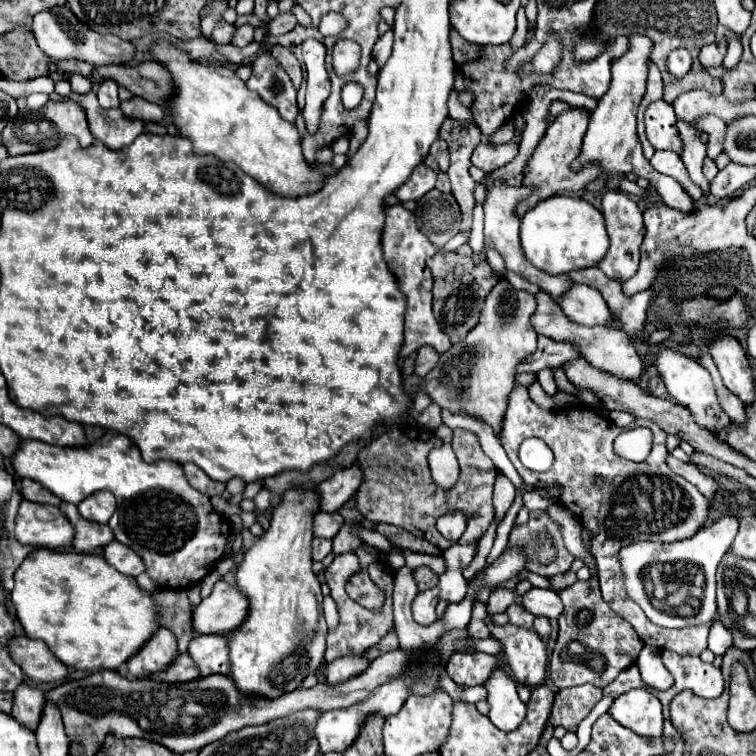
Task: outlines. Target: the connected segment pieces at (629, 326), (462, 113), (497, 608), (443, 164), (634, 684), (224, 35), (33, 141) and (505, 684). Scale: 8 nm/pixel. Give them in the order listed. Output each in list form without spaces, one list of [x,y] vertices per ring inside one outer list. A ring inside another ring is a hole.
[[[583,268],[583,270],[575,270],[567,274],[573,282],[579,284],[589,284],[595,290],[601,292],[601,296],[605,298],[607,306],[611,308],[611,312],[617,316],[621,328],[631,336],[631,338],[639,338],[643,324],[645,324],[645,310],[649,306],[649,302],[653,300],[655,290],[643,290],[633,298],[623,296],[621,292],[621,284],[617,284],[615,280],[609,280],[599,268]]]
[[[455,89],[451,91],[447,105],[450,117],[461,120],[461,122],[471,122],[473,120],[470,110],[460,104],[458,92]]]
[[[495,588],[491,592],[489,604],[487,604],[487,612],[495,614],[495,612],[505,612],[507,606],[515,604],[517,598],[517,590],[515,588]]]
[[[435,140],[433,142],[433,146],[431,146],[431,152],[429,152],[435,160],[437,160],[437,164],[439,164],[439,168],[445,172],[447,168],[449,168],[449,152],[447,152],[447,144],[445,144],[445,140]]]
[[[633,664],[629,670],[621,672],[621,676],[617,676],[617,680],[613,680],[611,686],[607,686],[603,692],[613,692],[613,694],[623,694],[629,688],[647,688],[647,684],[641,680],[637,666]]]
[[[221,20],[221,22],[217,22],[217,26],[213,30],[213,40],[219,42],[219,44],[229,44],[235,36],[235,30],[237,30],[235,24],[229,24],[229,22]]]
[[[49,100],[41,110],[21,112],[15,120],[11,120],[3,130],[3,144],[7,146],[11,156],[21,156],[21,154],[39,152],[45,148],[55,148],[59,144],[59,140],[67,134],[77,136],[77,140],[85,148],[93,144],[93,134],[87,126],[87,114],[81,108],[81,104],[77,104],[75,100],[67,100],[67,102],[51,102]]]
[[[497,666],[483,686],[487,688],[489,720],[505,732],[517,728],[525,718],[527,708],[517,696],[515,680],[501,666]]]

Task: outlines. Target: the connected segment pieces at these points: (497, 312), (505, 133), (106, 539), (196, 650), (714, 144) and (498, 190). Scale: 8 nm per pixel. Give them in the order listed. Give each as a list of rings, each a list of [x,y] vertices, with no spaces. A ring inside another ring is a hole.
[[[501,278],[485,298],[479,324],[465,336],[463,342],[453,344],[449,352],[441,354],[437,368],[433,368],[429,376],[407,376],[405,390],[415,396],[419,386],[425,384],[425,390],[435,404],[447,408],[449,412],[467,412],[491,426],[495,436],[501,438],[507,400],[517,378],[517,366],[537,348],[537,332],[533,332],[533,326],[529,324],[533,312],[533,294],[515,292],[511,284]]]
[[[509,120],[509,124],[503,124],[503,128],[501,128],[501,132],[497,132],[497,136],[491,136],[491,142],[507,144],[507,142],[511,142],[511,138],[513,138],[513,122]]]
[[[61,502],[59,508],[69,518],[71,526],[75,530],[71,546],[77,552],[91,552],[91,550],[101,548],[113,540],[113,532],[107,524],[93,524],[93,522],[81,518],[81,514],[77,512],[77,506],[73,506],[69,502]]]
[[[195,636],[189,644],[189,656],[197,664],[201,676],[229,674],[229,656],[221,636]]]
[[[703,116],[695,128],[705,130],[709,134],[709,158],[717,158],[723,152],[723,140],[725,140],[725,122],[717,120],[717,116]]]
[[[491,176],[485,178],[485,184],[487,184],[487,196],[485,196],[485,202],[483,202],[483,208],[485,208],[485,240],[489,244],[493,244],[493,248],[503,256],[507,270],[521,272],[521,276],[525,280],[535,282],[541,290],[549,292],[549,296],[553,296],[553,298],[563,296],[569,290],[571,280],[565,274],[563,276],[549,276],[547,272],[541,272],[539,268],[533,268],[533,264],[529,264],[529,260],[525,260],[525,254],[521,252],[521,244],[519,244],[519,216],[517,216],[515,208],[535,188],[531,188],[531,186],[519,186],[519,188],[515,188],[515,186],[509,186],[505,180],[491,178]]]

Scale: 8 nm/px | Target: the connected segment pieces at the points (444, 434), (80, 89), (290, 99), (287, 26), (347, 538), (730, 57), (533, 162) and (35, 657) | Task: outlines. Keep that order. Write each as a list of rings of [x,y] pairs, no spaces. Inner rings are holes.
[[[441,424],[436,430],[435,435],[441,438],[443,446],[435,448],[429,452],[429,468],[435,484],[439,488],[453,488],[455,482],[459,480],[459,462],[457,456],[451,450],[451,440],[453,431],[445,424]]]
[[[73,74],[73,76],[69,78],[69,82],[71,82],[71,90],[77,92],[77,94],[87,94],[87,92],[91,92],[91,88],[93,88],[91,78],[81,76],[81,74]]]
[[[261,52],[255,62],[251,64],[251,78],[247,80],[247,88],[255,90],[263,102],[275,106],[287,122],[295,122],[299,116],[297,106],[297,90],[285,68],[277,64],[271,52]]]
[[[289,10],[289,12],[279,12],[277,18],[269,20],[269,24],[267,24],[271,36],[281,36],[281,34],[285,34],[285,32],[291,32],[295,26],[297,26],[297,18],[295,18],[293,10]]]
[[[343,524],[341,530],[337,532],[337,536],[333,538],[333,554],[353,552],[359,544],[361,544],[361,540],[351,534],[351,526],[349,524]]]
[[[735,35],[729,42],[727,54],[722,62],[722,66],[726,69],[735,67],[739,63],[742,51],[741,37]]]
[[[571,108],[561,112],[547,128],[541,144],[537,146],[533,158],[529,160],[527,168],[525,168],[525,180],[523,184],[533,184],[537,186],[537,192],[533,196],[529,196],[529,200],[525,200],[525,204],[521,204],[521,208],[517,208],[517,212],[521,212],[521,216],[533,208],[539,200],[545,200],[561,190],[581,190],[585,188],[591,180],[595,180],[601,174],[601,168],[597,164],[585,164],[581,170],[573,170],[571,164],[579,158],[581,152],[581,144],[583,144],[583,136],[589,124],[589,110],[585,108]]]
[[[13,636],[7,642],[7,650],[23,674],[33,682],[57,682],[67,676],[67,666],[57,660],[45,642],[31,640],[27,636]]]

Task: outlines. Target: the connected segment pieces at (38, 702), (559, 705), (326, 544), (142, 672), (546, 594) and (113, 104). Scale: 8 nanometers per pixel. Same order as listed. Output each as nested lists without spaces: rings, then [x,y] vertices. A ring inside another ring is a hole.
[[[21,684],[15,692],[13,692],[13,716],[17,716],[17,720],[21,720],[21,724],[27,724],[29,728],[37,728],[39,718],[41,718],[41,710],[43,710],[43,702],[45,696],[39,688]]]
[[[593,684],[563,688],[555,696],[549,722],[553,726],[563,726],[567,730],[575,730],[579,726],[579,722],[589,716],[589,712],[601,700],[601,696],[603,696],[601,688],[597,688]]]
[[[313,538],[313,560],[323,560],[331,552],[331,540]]]
[[[157,628],[157,632],[133,654],[127,662],[127,670],[141,678],[151,672],[163,670],[177,658],[177,640],[167,628]]]
[[[531,588],[521,596],[521,606],[535,614],[535,616],[547,616],[551,620],[559,618],[563,612],[563,604],[559,594],[553,590],[543,590],[543,588]]]
[[[103,80],[103,84],[97,90],[97,98],[101,108],[119,108],[121,100],[117,96],[117,84],[113,80]]]

